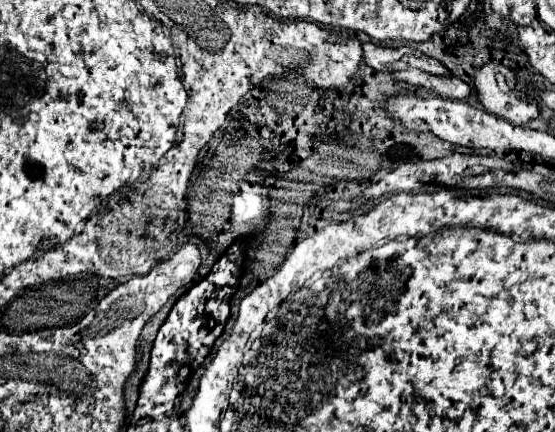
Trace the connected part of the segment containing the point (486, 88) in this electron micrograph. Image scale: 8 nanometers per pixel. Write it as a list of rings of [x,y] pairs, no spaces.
[[[481,65],[473,75],[473,93],[489,113],[515,125],[529,123],[539,115],[535,99],[523,91],[513,71],[505,65]]]

